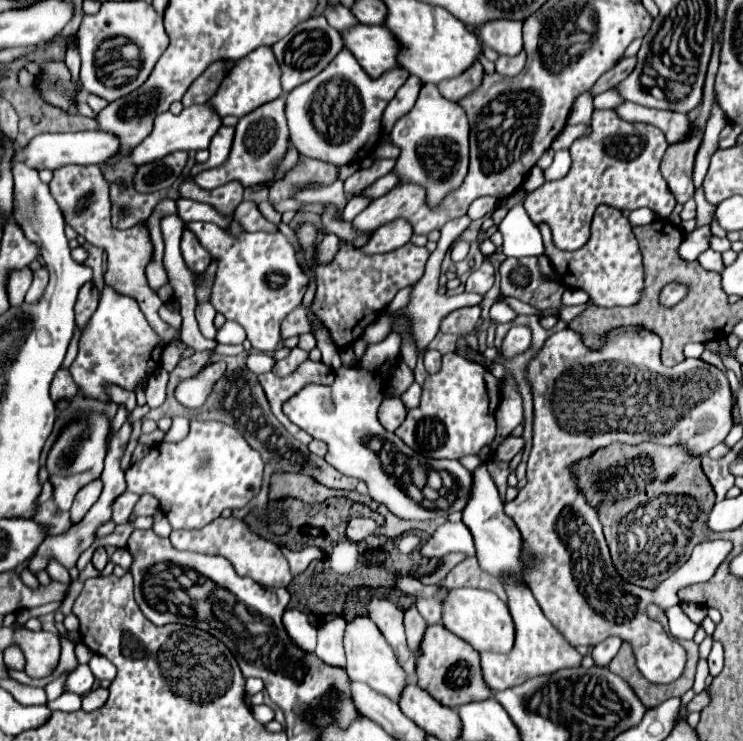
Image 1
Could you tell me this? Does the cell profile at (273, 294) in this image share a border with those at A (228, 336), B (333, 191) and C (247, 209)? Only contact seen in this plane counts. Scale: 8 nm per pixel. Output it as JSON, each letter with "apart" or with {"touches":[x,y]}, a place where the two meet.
{"A":{"touches":[240,325]},"B":"apart","C":{"touches":[262,231]}}

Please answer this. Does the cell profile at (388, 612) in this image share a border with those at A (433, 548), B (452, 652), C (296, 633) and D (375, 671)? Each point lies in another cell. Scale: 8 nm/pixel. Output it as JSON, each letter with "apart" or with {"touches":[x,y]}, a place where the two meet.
{"A":"apart","B":{"touches":[415,669]},"C":"apart","D":{"touches":[391,647]}}

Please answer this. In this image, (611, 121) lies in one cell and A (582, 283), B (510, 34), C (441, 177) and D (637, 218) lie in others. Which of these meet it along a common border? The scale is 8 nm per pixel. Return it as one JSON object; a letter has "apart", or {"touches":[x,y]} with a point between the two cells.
{"A":{"touches":[590,229]},"B":"apart","C":"apart","D":{"touches":[643,207]}}

